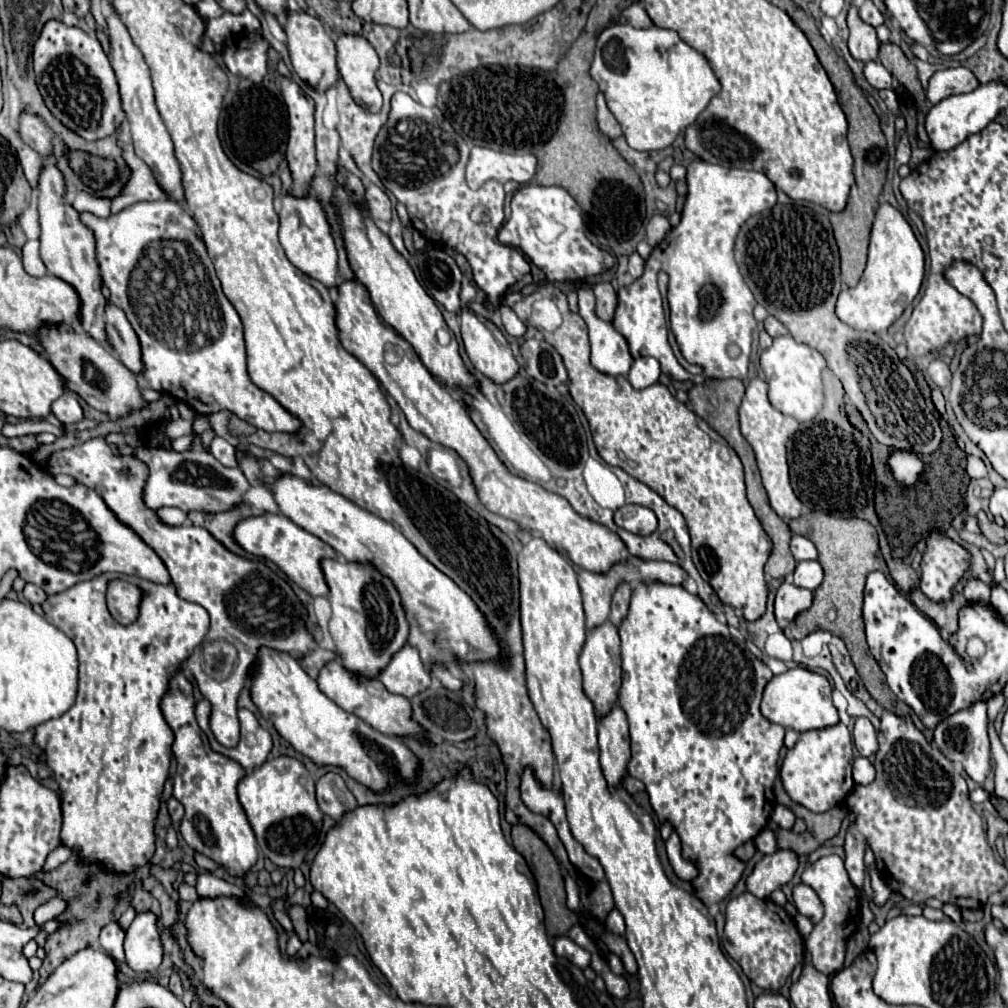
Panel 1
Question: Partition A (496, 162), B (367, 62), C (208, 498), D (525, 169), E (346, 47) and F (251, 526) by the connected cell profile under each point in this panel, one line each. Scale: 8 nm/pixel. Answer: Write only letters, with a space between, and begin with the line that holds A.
A D
B E
C
F

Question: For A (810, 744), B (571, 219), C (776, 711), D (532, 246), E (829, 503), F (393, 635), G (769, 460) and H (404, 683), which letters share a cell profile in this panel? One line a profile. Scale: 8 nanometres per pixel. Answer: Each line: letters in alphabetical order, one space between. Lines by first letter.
A
B D
C
E
F
G
H

